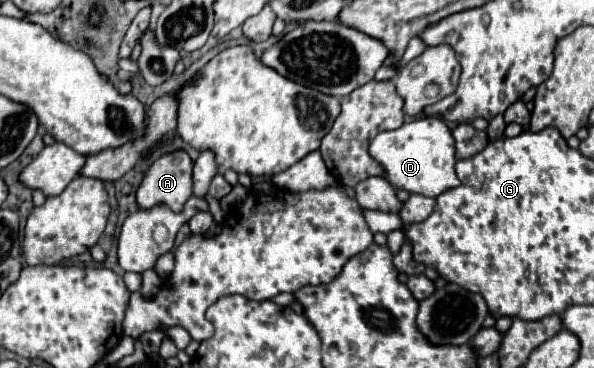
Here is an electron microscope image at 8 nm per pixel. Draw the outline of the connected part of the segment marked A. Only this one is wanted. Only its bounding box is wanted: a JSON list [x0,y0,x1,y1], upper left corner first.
[137,150,193,212]

